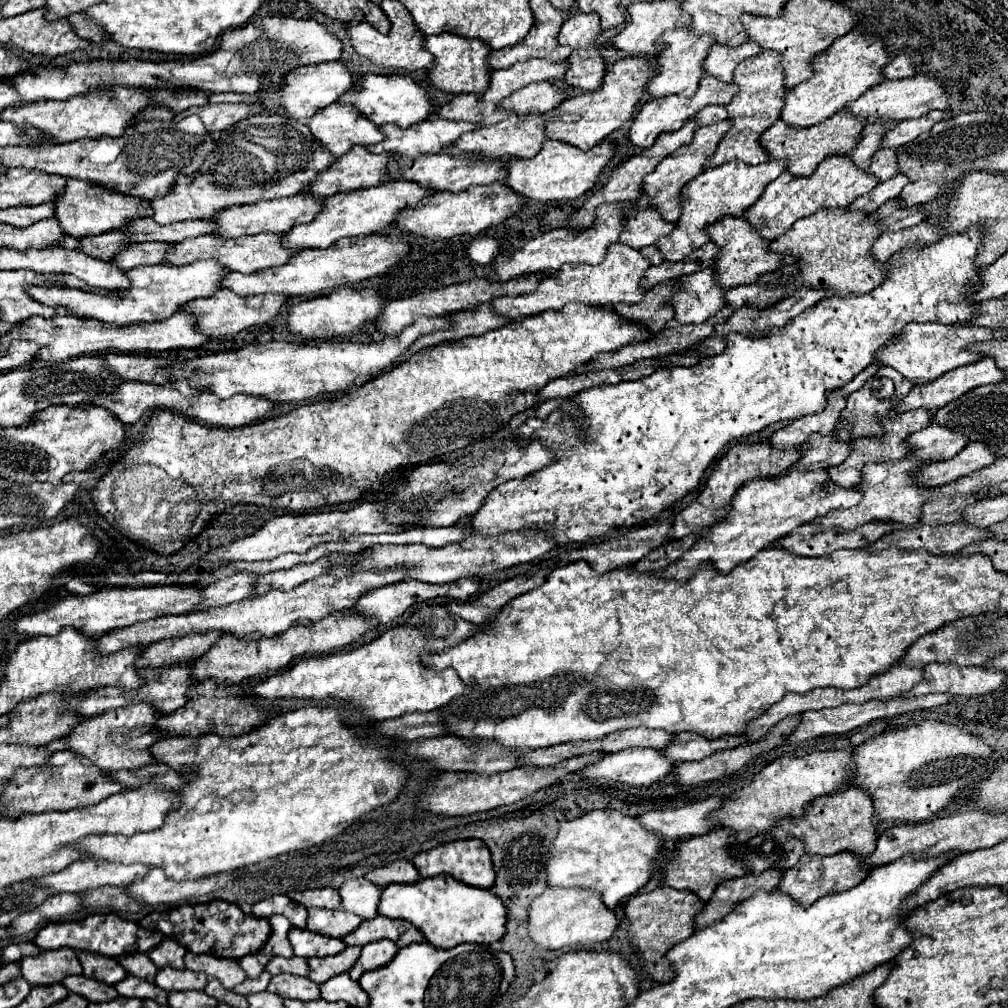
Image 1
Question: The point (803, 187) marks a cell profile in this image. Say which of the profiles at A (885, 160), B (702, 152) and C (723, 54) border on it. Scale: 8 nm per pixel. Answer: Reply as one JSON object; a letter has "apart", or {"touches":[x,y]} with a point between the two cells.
{"A":{"touches":[874,176]},"B":"apart","C":"apart"}

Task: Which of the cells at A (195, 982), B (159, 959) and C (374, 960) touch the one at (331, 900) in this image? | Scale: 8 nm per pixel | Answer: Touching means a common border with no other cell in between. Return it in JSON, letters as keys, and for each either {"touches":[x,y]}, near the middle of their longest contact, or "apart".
{"A":"apart","B":"apart","C":"apart"}

